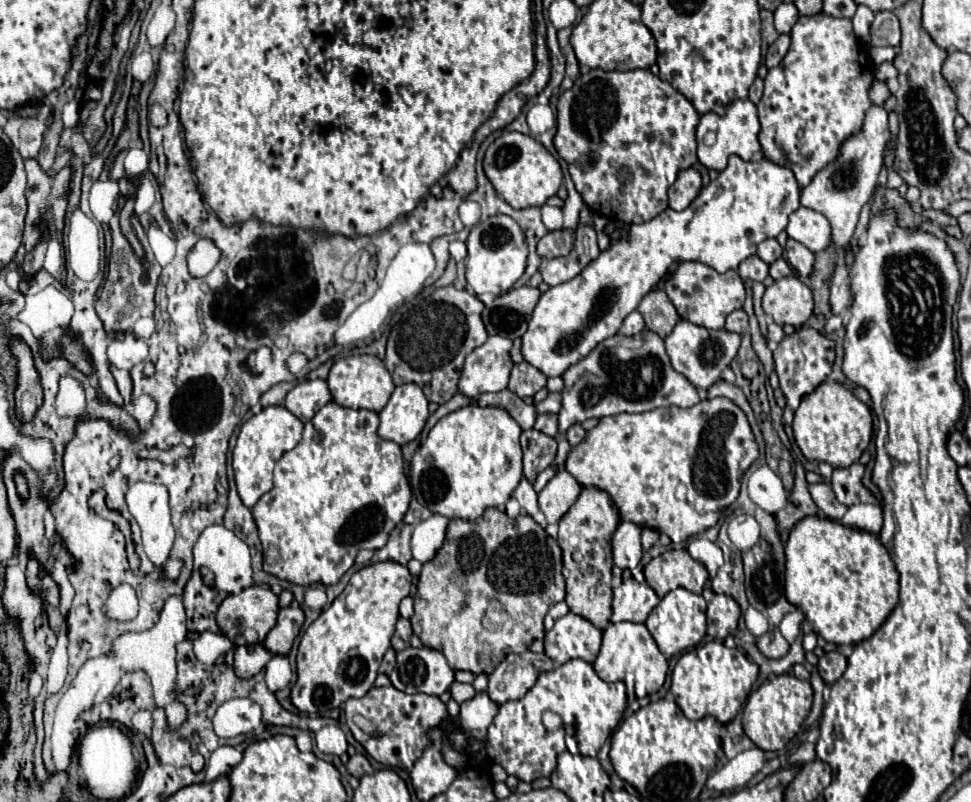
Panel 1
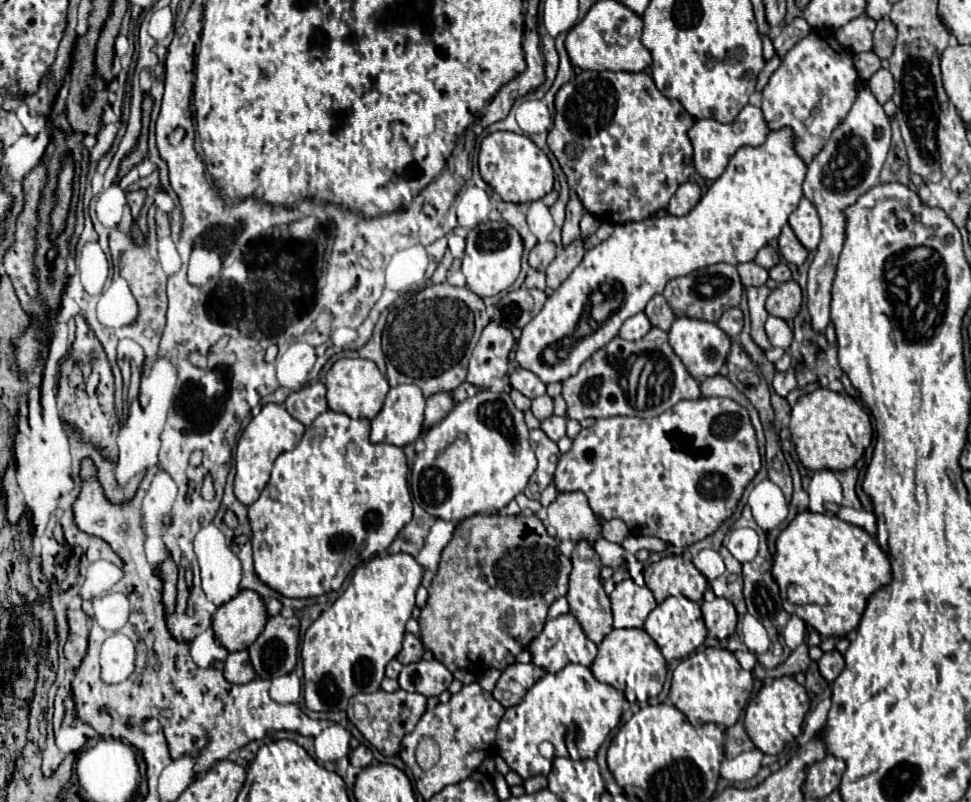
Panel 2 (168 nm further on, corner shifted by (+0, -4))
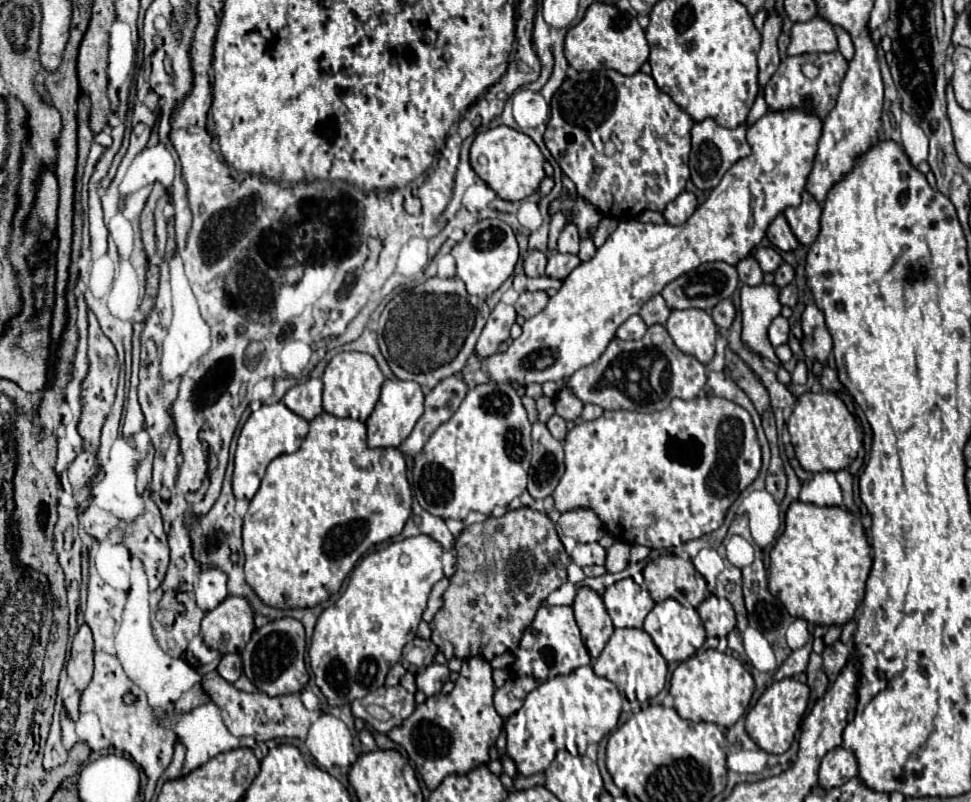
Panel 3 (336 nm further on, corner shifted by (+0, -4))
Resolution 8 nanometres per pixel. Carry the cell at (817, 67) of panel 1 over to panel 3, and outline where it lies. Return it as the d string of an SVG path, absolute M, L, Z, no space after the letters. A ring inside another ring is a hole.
M813 52L813 54L799 54L799 56L787 56L781 60L777 72L771 76L769 84L765 86L765 100L769 110L773 112L785 112L785 108L805 108L805 104L809 104L809 108L813 108L813 112L817 112L817 116L821 116L821 120L825 120L825 116L833 110L833 104L837 104L837 92L841 86L841 80L845 78L849 64L843 58L841 52ZM805 62L811 62L815 66L819 66L819 76L815 80L807 80L801 72L801 66Z

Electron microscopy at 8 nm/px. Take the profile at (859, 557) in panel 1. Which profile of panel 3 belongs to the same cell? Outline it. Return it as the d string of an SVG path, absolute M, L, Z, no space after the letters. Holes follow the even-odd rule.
M793 502L785 514L785 530L771 548L769 590L777 596L793 618L803 618L817 626L843 626L855 618L855 610L865 596L865 580L873 564L871 548L863 524L843 508L819 508Z

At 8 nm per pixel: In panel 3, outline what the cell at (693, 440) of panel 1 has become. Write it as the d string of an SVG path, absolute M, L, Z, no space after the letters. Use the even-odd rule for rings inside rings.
M717 396L693 400L675 398L665 410L651 414L607 410L601 418L575 426L563 446L565 474L553 492L555 508L559 512L579 506L591 508L611 538L647 548L681 546L715 532L723 524L731 504L761 470L761 446L749 412Z

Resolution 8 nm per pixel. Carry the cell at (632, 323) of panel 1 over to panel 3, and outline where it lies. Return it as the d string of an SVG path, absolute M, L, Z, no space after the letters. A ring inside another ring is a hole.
M633 314L631 318L627 318L619 326L617 338L621 338L621 340L641 340L645 332L647 332L647 324L643 322L643 318L639 314Z

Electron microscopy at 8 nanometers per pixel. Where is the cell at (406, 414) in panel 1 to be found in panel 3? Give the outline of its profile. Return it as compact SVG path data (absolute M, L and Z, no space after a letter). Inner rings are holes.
M385 380L381 388L381 398L373 410L373 414L367 418L367 444L369 448L387 448L387 446L399 446L403 440L411 434L415 422L423 414L423 392L417 382L403 382L403 380Z

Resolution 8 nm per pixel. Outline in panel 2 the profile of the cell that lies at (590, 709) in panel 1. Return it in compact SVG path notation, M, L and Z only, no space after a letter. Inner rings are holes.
M567 664L555 674L545 674L529 688L521 704L505 710L497 728L497 752L523 780L537 774L549 774L551 762L539 754L539 744L543 740L553 742L555 756L569 756L568 747L575 746L576 741L581 758L595 758L599 746L619 724L625 701L625 696L613 686L595 680L587 666Z

